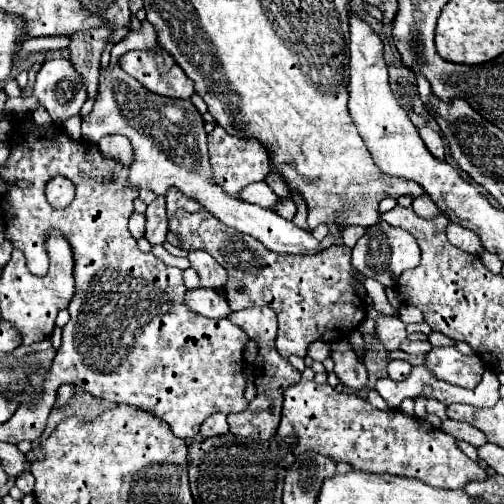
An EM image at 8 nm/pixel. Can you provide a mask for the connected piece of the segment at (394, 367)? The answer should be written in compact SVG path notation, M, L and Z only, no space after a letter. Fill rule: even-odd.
M390 361L388 363L388 377L392 381L402 381L408 377L410 369L412 369L412 365L408 361Z

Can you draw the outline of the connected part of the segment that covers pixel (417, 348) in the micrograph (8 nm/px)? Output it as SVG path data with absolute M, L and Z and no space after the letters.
M410 341L408 345L406 343L400 345L400 349L410 355L426 355L432 349L432 345L428 341Z

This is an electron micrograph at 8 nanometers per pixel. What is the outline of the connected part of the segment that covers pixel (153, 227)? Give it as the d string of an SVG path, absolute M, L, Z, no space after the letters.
M158 197L146 209L146 239L152 245L160 245L168 235L168 215L166 215L166 199Z

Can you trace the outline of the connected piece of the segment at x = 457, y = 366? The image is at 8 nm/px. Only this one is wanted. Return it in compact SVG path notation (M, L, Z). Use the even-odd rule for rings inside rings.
M456 347L432 349L422 365L428 367L428 371L440 381L460 385L464 389L474 389L482 381L484 373L484 363L480 357L462 355Z

